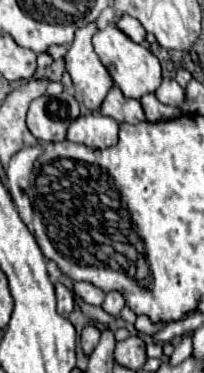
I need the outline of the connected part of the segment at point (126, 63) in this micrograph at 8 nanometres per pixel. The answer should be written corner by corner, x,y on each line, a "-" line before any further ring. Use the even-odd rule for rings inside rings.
109,24
103,30
97,30
95,38
93,38
93,48
99,56
99,60
103,62
103,66
109,70
113,82
121,88
125,98
135,98
141,100
145,94
153,94
159,86
161,86
161,64
159,60
141,44
131,42
117,26

